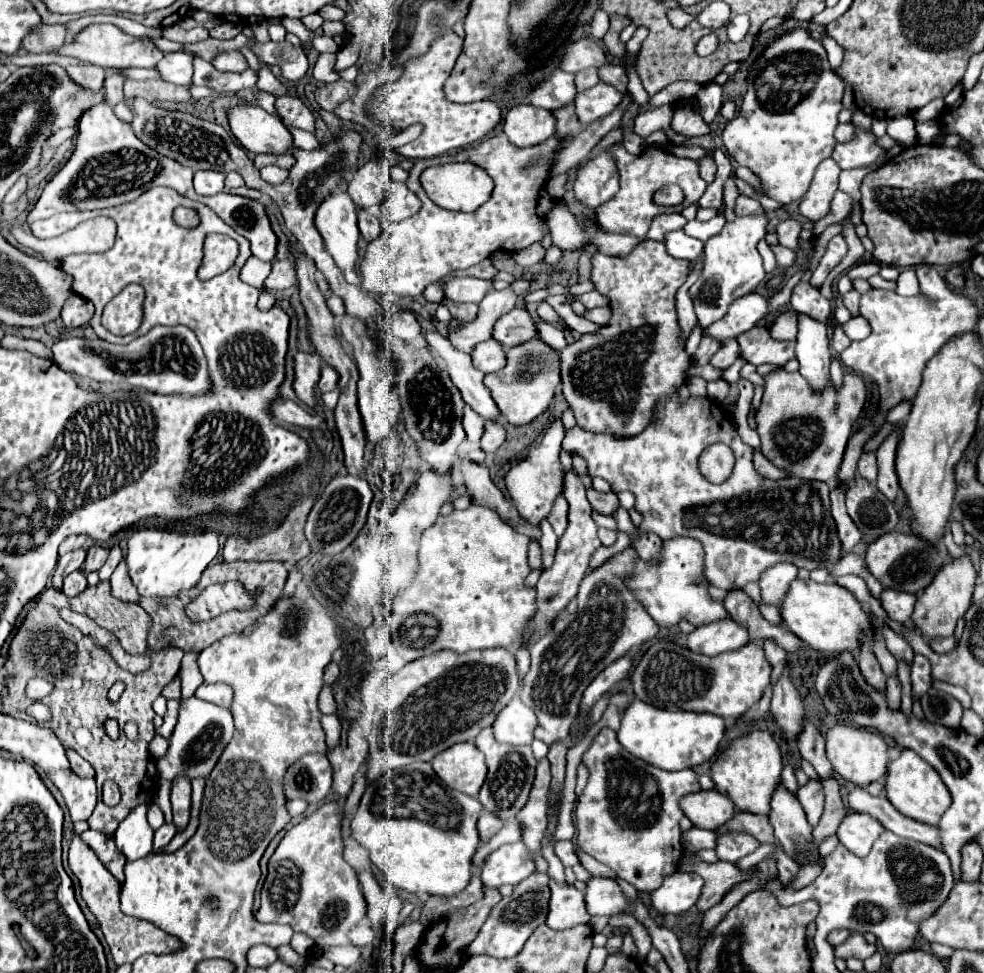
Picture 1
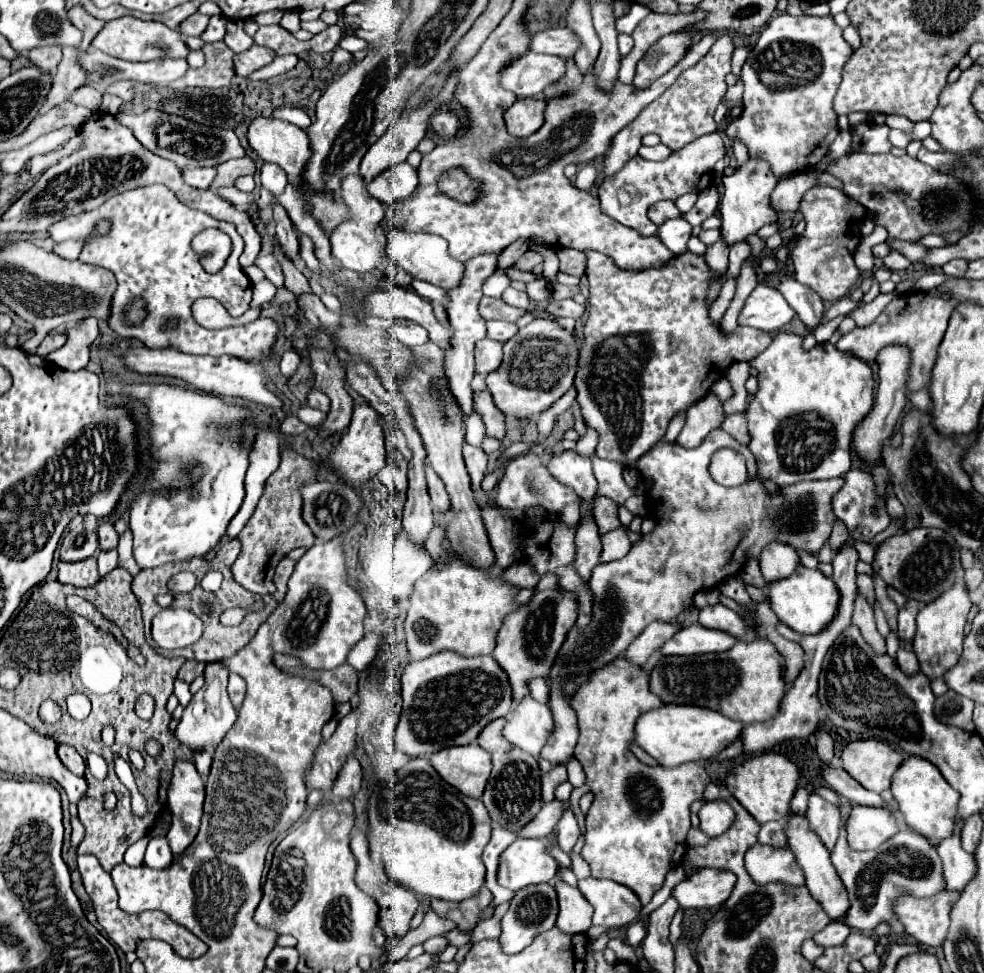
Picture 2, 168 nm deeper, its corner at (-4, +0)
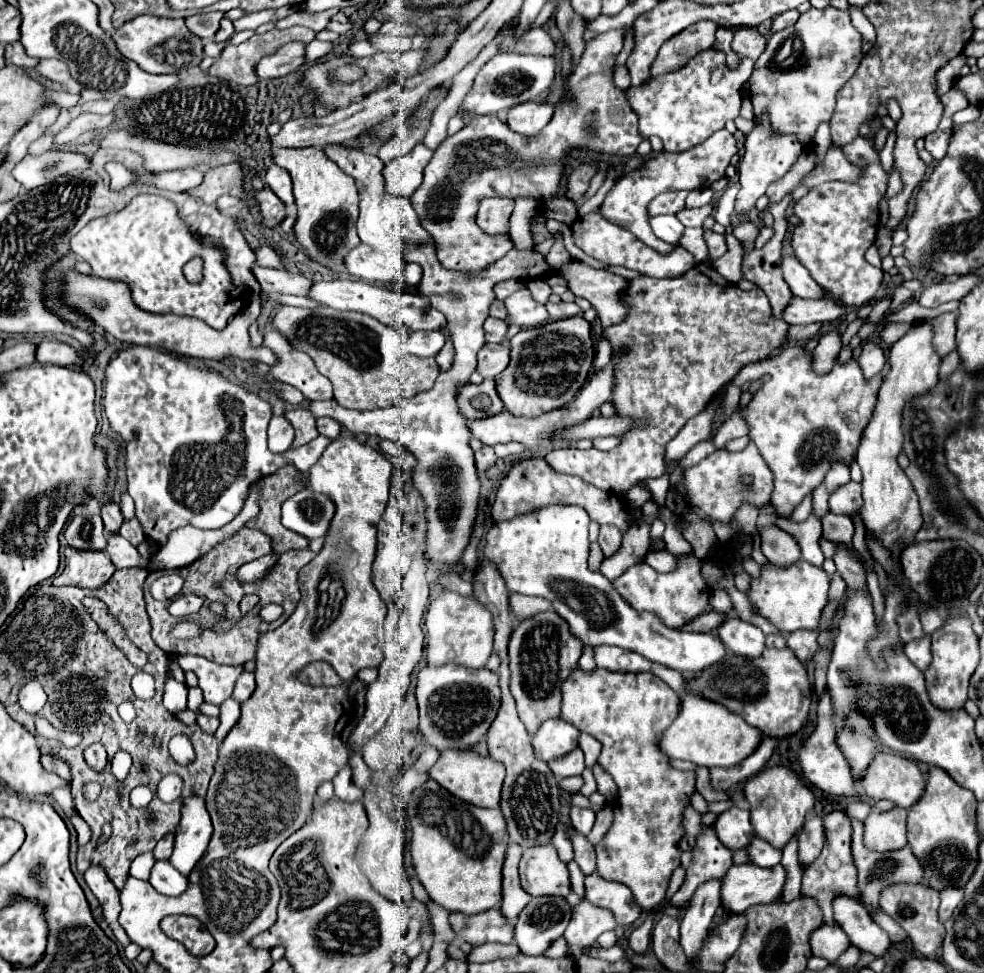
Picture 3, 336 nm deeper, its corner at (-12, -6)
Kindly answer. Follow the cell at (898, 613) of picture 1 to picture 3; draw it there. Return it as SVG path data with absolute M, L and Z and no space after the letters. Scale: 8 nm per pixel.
M921 638L921 640L915 640L915 642L909 642L903 650L907 654L907 658L921 670L925 672L931 664L931 638Z

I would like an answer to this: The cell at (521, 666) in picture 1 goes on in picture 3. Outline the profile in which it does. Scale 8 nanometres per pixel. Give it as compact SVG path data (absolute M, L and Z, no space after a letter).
M581 734L581 736L579 736L579 748L581 748L583 754L585 754L585 764L587 764L587 766L593 766L593 764L597 762L597 758L599 758L601 744L599 744L595 738L591 738L589 734Z

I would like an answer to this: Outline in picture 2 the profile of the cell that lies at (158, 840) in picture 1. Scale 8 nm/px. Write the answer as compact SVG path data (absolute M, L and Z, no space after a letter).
M167 836L151 838L147 852L145 852L145 864L151 868L167 868L167 864L171 864L171 860L173 860L173 852L169 848Z

